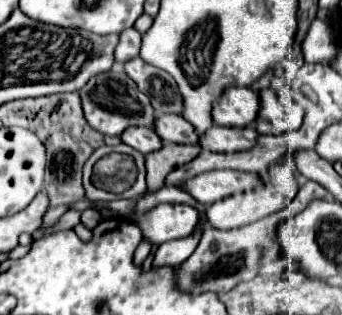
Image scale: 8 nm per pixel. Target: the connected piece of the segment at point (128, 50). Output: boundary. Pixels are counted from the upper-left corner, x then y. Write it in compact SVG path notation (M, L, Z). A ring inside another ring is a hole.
M133 27L125 29L121 33L121 41L115 51L115 61L125 65L127 61L139 57L139 51L141 51L141 33L137 33Z

